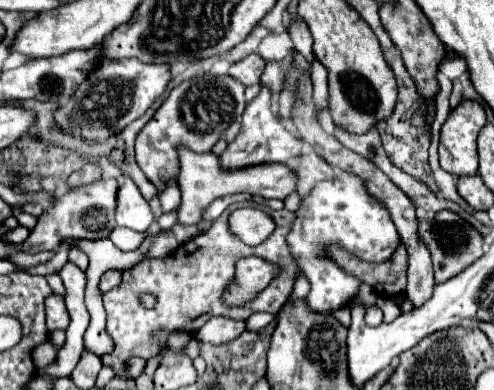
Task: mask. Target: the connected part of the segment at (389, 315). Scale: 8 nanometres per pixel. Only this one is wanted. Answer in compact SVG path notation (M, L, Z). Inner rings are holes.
M379 296L377 298L377 306L383 310L383 314L385 314L385 320L383 322L393 322L399 314L401 314L401 310L399 310L399 306L391 300L391 298L385 298L385 296Z

